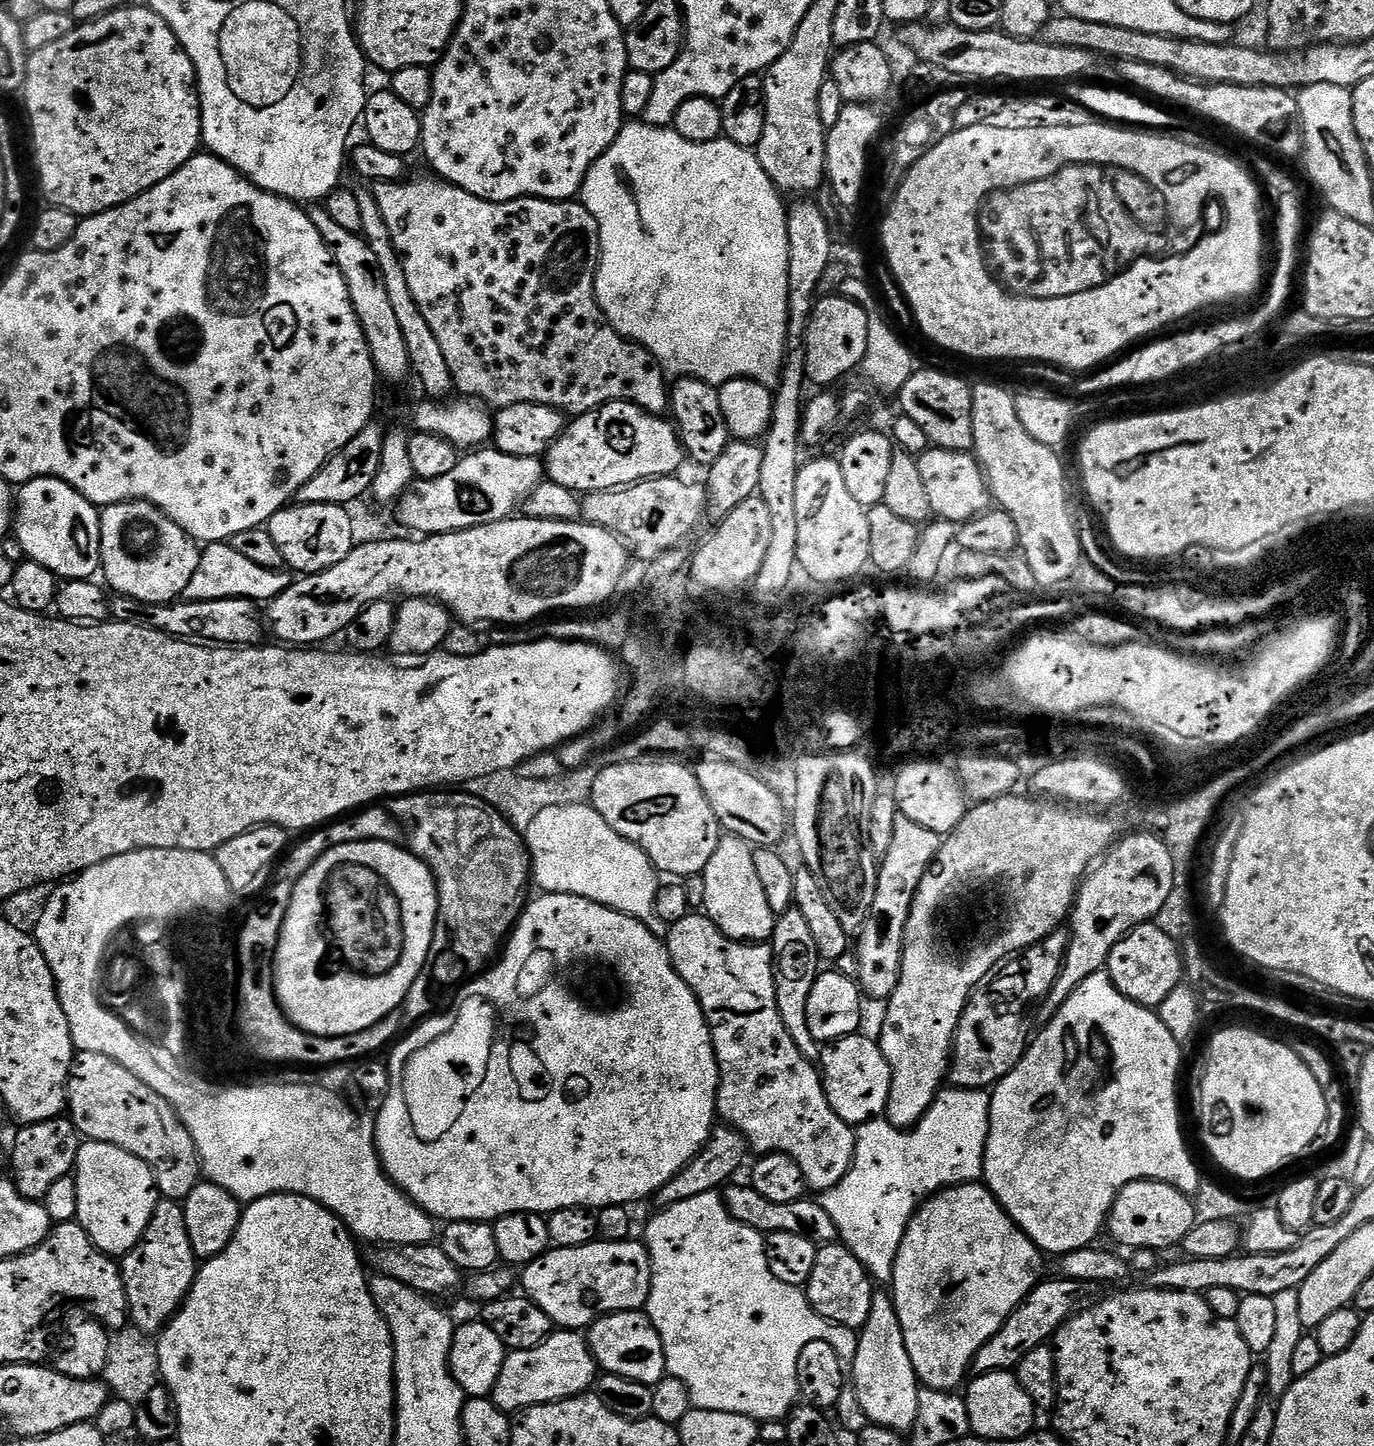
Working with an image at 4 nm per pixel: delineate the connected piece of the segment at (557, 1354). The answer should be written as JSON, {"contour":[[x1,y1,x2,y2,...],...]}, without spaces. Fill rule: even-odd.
{"contour":[[556,1330,530,1350,509,1351,502,1374,494,1382,490,1399,504,1412,519,1414,525,1408,583,1396,598,1379,598,1365,588,1348,587,1339,576,1330]]}

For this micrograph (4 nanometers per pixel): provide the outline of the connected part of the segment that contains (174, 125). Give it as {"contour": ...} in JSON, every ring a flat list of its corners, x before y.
{"contour":[[147,6,116,8,110,14,100,16,76,26,64,38,33,51,28,58,28,69,22,89,24,108,28,111,28,124,32,127,32,156,36,159,36,172,40,175,40,188,47,203,54,208,73,212,78,218,95,216,111,208,122,206,138,198,146,190,158,186,170,174,174,174,201,147,200,138,200,93,196,86,196,71,178,42,174,30,166,21]]}

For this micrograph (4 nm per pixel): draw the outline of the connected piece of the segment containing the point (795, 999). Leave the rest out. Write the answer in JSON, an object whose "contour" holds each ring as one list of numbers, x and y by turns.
{"contour":[[794,906,777,915,770,947,772,969,776,972,778,1014,805,1060,819,1061,822,1048,814,1034,810,1034,810,1026,806,1026,806,1002,810,999,810,990,822,971,822,961,818,946,814,946,814,934,810,934,810,926,806,926,806,918,802,918,802,914]]}

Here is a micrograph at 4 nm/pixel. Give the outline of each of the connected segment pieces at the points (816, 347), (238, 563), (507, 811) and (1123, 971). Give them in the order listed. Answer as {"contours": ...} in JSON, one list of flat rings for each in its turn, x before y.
{"contours":[[[837,294,817,299,804,335,804,374,820,386,832,386,847,372,859,369,866,352,867,314,863,306]],[[221,542,207,545,201,551,198,570,194,570,194,578,190,578,190,586,186,586,183,599,206,602,222,598,238,598,267,602,286,591,289,583,290,576,287,571,258,566,256,562,250,562,250,558,238,554,238,550,234,550,227,542]],[[588,764,583,768,565,772,556,779,530,780,518,776,514,770,496,771,480,779,469,780,464,786,468,796,478,797,484,800,501,816,507,818,508,823,519,832,526,832,530,822,534,820,544,809,551,806,580,805,587,803,594,788,594,782,600,768,594,764]],[[1153,922,1139,924,1125,934,1122,942,1110,950,1106,971,1122,995,1153,1010,1159,1009,1170,990,1177,988,1185,979,1181,945]]]}

